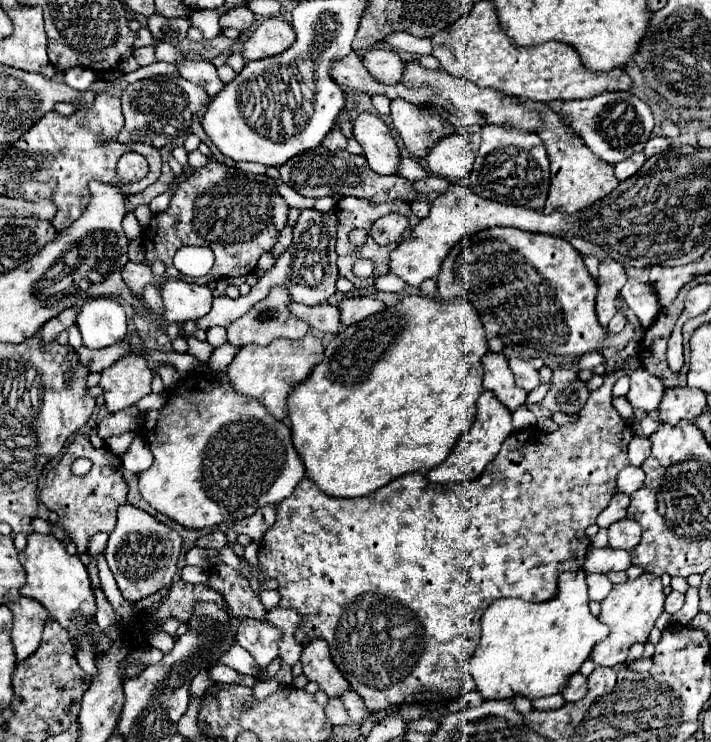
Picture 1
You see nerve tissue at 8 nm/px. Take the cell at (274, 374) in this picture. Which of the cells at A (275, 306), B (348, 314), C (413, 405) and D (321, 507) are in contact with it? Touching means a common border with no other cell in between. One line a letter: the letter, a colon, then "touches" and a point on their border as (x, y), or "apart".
A: touches (273, 340)
B: apart
C: touches (301, 382)
D: apart

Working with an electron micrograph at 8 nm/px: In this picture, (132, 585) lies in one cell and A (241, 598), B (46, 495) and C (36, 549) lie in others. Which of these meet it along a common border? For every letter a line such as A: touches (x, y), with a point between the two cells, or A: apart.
A: apart
B: touches (117, 510)
C: apart

